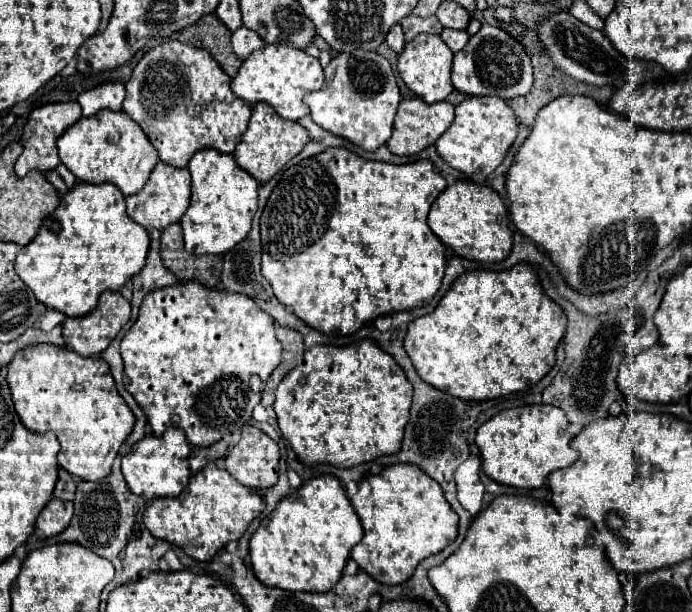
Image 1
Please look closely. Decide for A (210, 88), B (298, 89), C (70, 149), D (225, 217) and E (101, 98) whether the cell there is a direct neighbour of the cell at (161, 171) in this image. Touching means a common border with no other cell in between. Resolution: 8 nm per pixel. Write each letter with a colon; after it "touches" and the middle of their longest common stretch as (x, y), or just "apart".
A: touches (171, 164)
B: apart
C: touches (145, 183)
D: touches (190, 193)
E: apart

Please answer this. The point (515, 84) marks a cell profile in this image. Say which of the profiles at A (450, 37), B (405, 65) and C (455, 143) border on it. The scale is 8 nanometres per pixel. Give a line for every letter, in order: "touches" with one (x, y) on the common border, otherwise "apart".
A: touches (464, 46)
B: touches (450, 72)
C: touches (488, 95)

